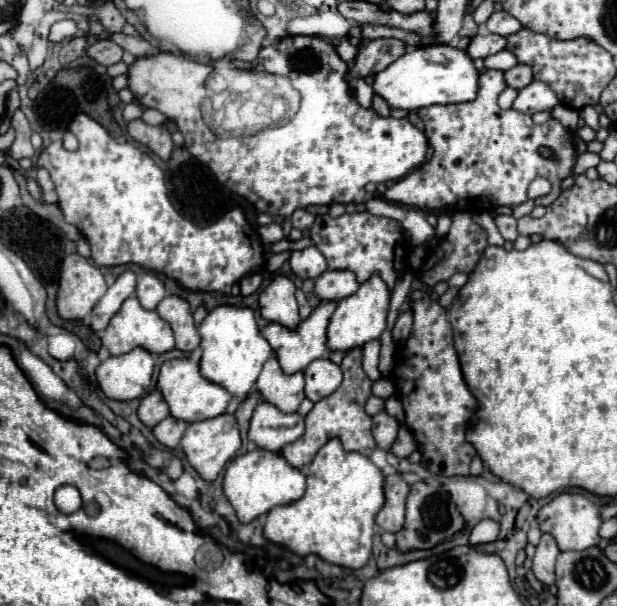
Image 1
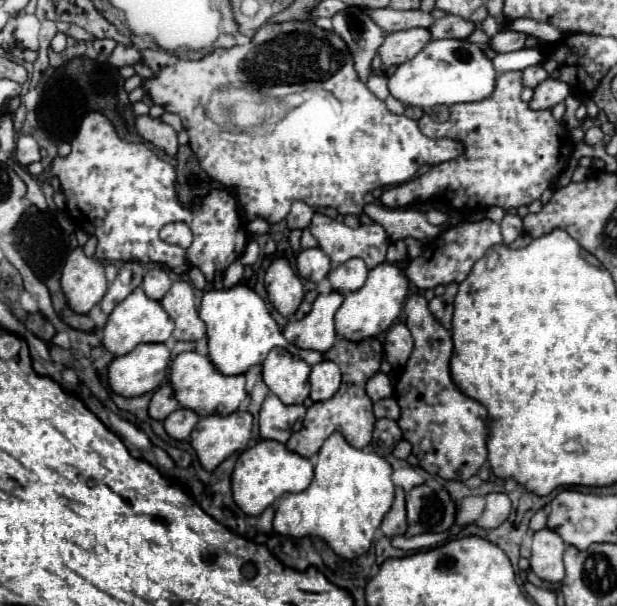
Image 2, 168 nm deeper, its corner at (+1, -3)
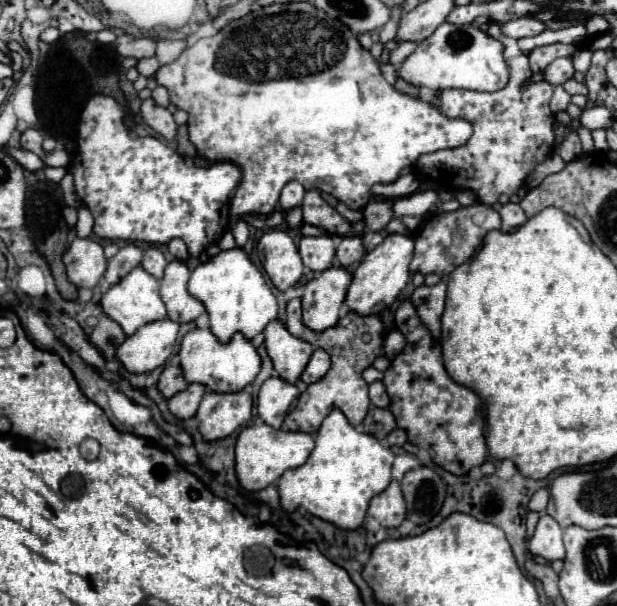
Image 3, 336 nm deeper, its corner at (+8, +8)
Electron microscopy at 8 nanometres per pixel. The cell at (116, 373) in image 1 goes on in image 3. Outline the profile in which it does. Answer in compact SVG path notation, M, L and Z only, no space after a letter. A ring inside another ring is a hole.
M162 319L142 325L134 335L116 349L116 359L130 373L150 373L164 365L174 349L178 337L178 325L174 321Z

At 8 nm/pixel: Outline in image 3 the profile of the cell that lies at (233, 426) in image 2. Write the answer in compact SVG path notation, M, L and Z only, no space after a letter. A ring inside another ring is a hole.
M238 391L238 393L206 393L196 419L200 421L198 431L202 433L204 441L216 441L216 439L224 439L228 435L232 435L238 427L242 427L242 423L248 423L248 419L252 417L252 397L246 391Z

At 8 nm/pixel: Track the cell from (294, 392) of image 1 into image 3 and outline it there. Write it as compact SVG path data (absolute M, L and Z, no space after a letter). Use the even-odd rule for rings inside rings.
M282 321L268 323L264 329L264 337L266 337L264 345L266 345L268 357L272 359L276 375L286 383L296 383L314 351L312 345L292 337L284 329Z

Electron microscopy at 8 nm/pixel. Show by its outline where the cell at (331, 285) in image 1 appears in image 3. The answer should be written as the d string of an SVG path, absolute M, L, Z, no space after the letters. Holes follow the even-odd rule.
M344 237L336 249L336 259L338 265L348 269L356 263L360 263L364 257L364 247L362 247L362 239L360 237Z

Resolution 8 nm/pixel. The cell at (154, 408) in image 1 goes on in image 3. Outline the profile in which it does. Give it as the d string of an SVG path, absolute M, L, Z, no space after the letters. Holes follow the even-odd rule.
M168 365L168 367L162 371L160 379L158 379L158 391L160 391L166 399L170 399L172 395L184 391L186 387L188 387L188 383L184 381L184 375L182 375L180 367L176 367L176 365Z

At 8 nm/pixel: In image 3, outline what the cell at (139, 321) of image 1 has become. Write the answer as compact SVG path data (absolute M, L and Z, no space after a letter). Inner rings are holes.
M136 267L136 269L132 269L120 283L112 285L112 287L102 295L102 301L100 301L102 311L104 311L112 321L116 321L116 323L124 329L126 335L132 335L138 327L142 327L142 325L146 325L146 323L152 323L152 321L160 321L160 319L166 317L166 305L164 305L164 301L160 299L158 287L160 287L160 283L158 283L152 275L144 273L142 267Z

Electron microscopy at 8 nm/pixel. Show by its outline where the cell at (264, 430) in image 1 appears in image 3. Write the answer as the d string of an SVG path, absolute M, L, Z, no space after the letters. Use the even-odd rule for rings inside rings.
M280 377L266 379L258 393L256 409L258 409L260 419L270 427L280 429L284 417L288 415L288 409L298 399L298 395L300 395L300 391L296 389L296 385L290 385L290 383L282 381Z

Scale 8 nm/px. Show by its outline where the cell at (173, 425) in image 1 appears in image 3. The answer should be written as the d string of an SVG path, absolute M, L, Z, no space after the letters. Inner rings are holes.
M198 383L188 385L188 389L176 393L176 397L172 397L172 399L168 401L170 413L172 413L176 419L182 419L182 421L194 417L194 413L198 411L200 401L202 401L202 397L204 397L204 393L206 393L206 389L204 389L202 385L198 385Z

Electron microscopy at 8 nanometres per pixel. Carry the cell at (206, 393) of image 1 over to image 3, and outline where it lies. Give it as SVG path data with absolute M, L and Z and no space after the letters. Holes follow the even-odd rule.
M194 329L182 337L178 357L184 379L188 383L200 383L214 393L242 391L246 385L254 381L254 377L260 371L260 357L254 345L248 339L244 339L240 333L236 333L230 343L220 343L210 333L210 329Z

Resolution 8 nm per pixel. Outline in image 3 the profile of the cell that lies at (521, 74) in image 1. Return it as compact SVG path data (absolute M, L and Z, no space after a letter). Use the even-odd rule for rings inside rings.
M554 43L554 45L546 45L546 47L536 47L528 59L530 59L530 69L532 73L540 73L544 71L554 59L558 57L568 57L574 55L574 45L562 45L562 43Z

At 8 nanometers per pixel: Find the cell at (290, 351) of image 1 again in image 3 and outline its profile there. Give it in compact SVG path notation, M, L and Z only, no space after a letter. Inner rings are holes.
M330 267L308 281L302 297L302 323L316 333L334 327L350 281L352 275L342 267Z

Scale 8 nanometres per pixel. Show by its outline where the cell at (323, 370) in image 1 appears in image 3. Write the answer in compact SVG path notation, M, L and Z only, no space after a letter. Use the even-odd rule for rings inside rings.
M316 349L312 353L310 363L306 365L306 369L304 369L304 373L302 373L300 379L304 383L308 383L308 385L316 383L316 381L320 381L328 373L328 369L330 369L330 355L324 349Z

